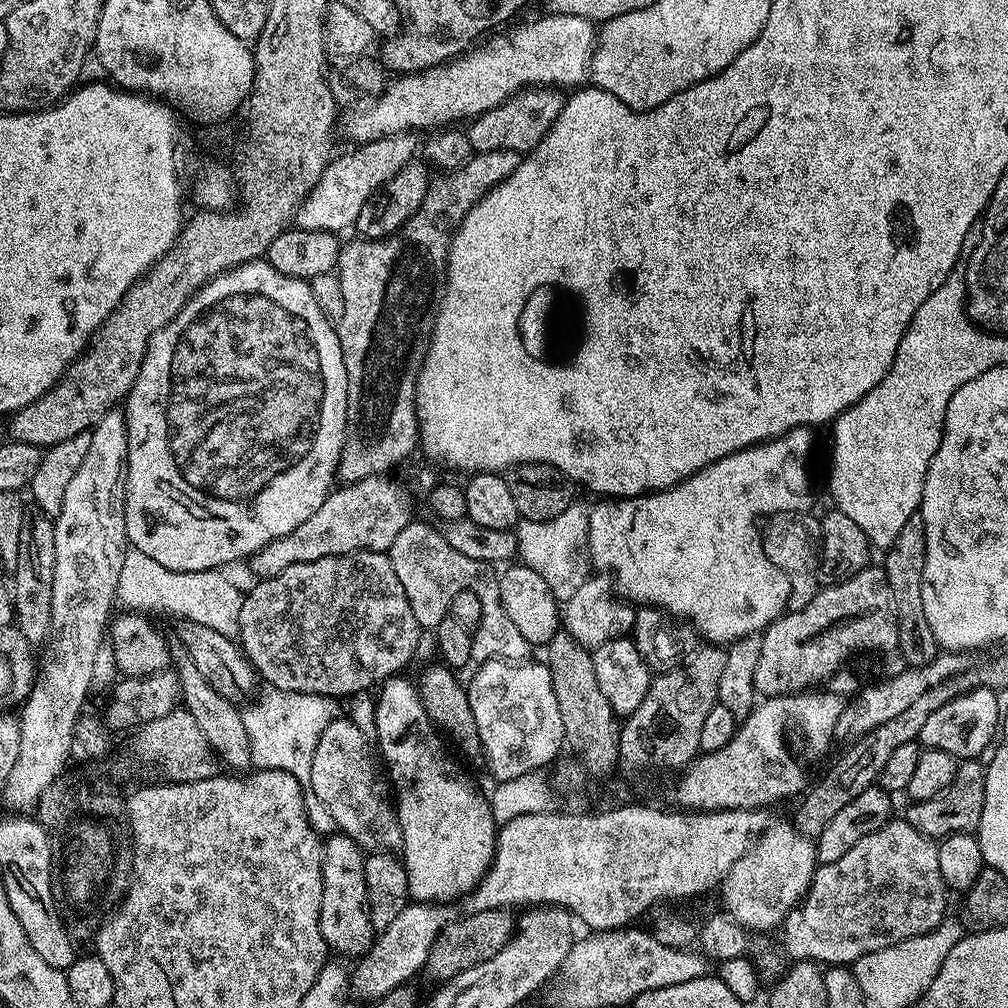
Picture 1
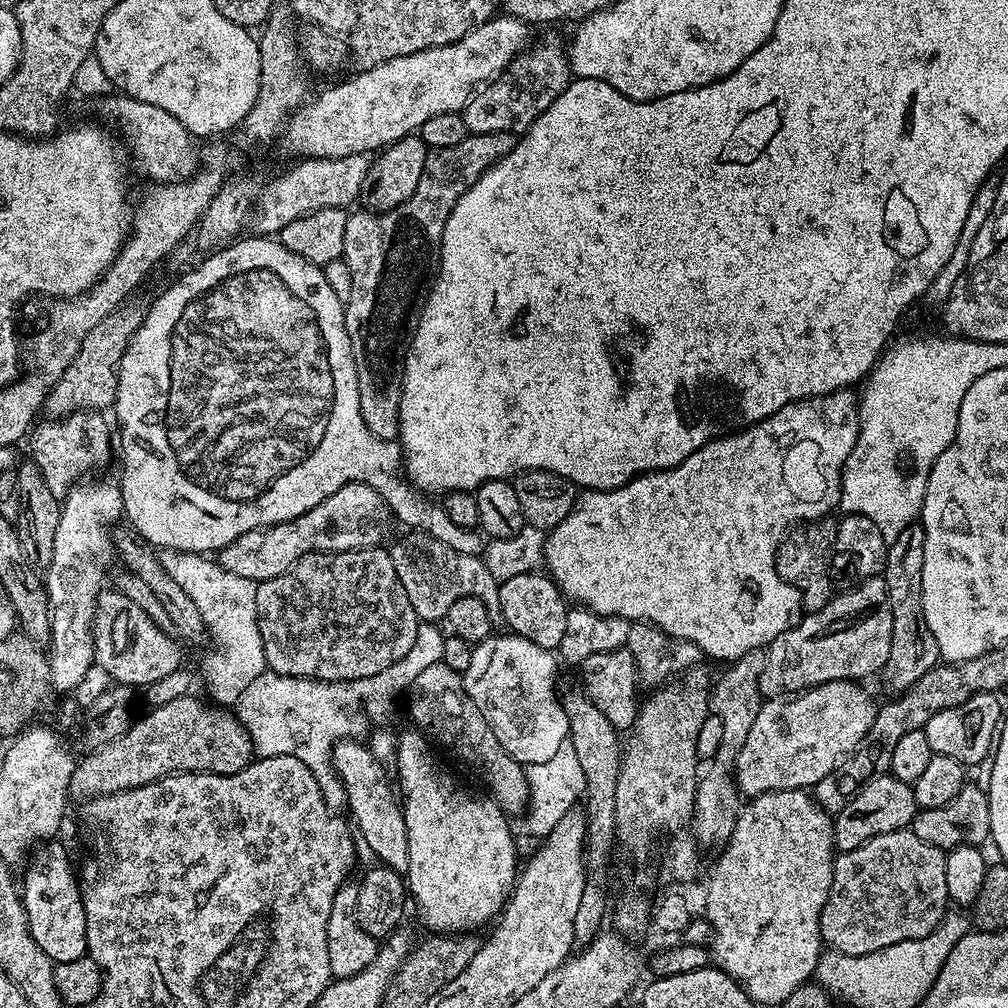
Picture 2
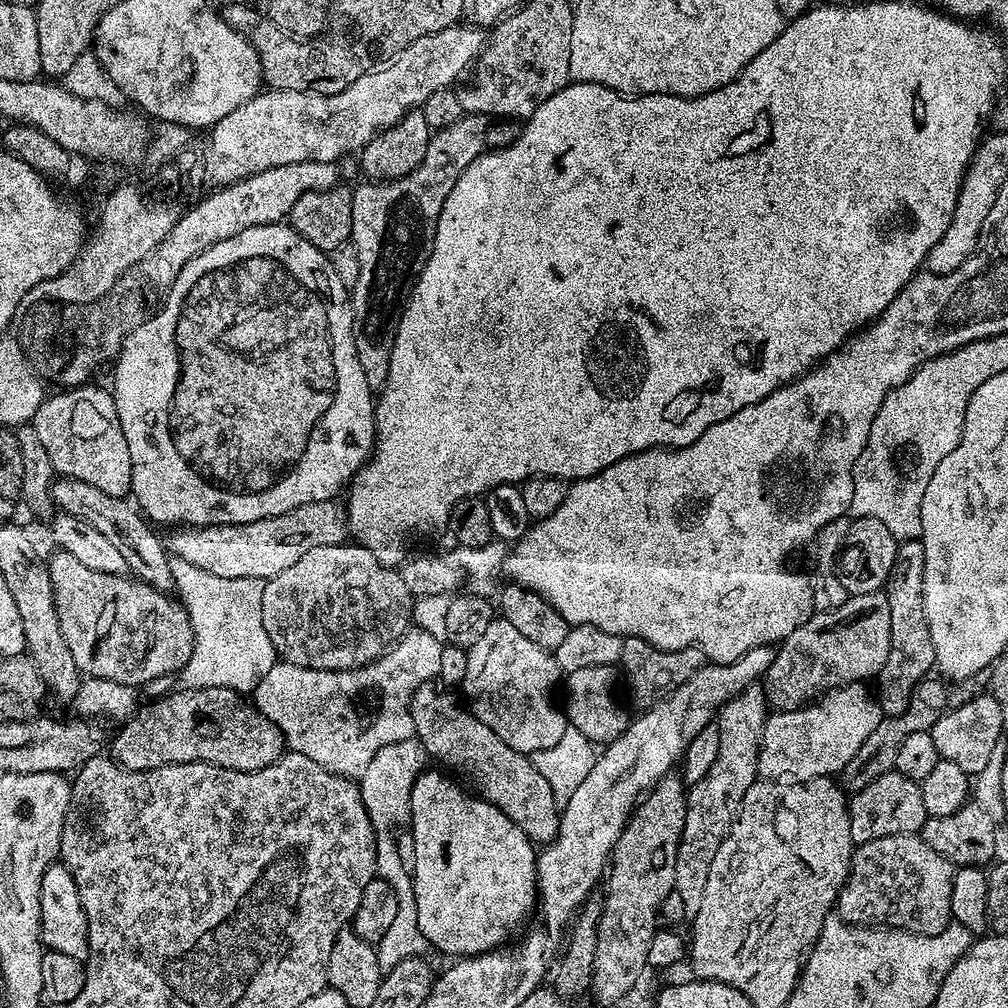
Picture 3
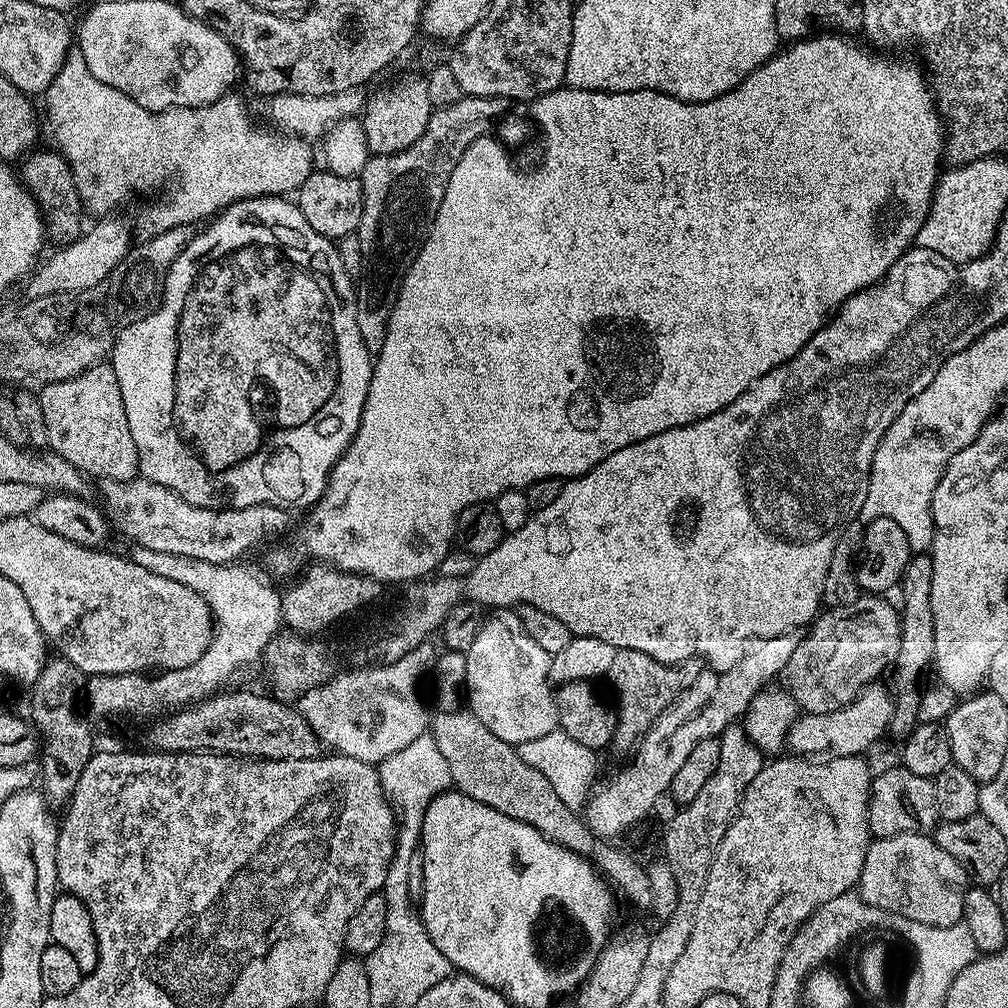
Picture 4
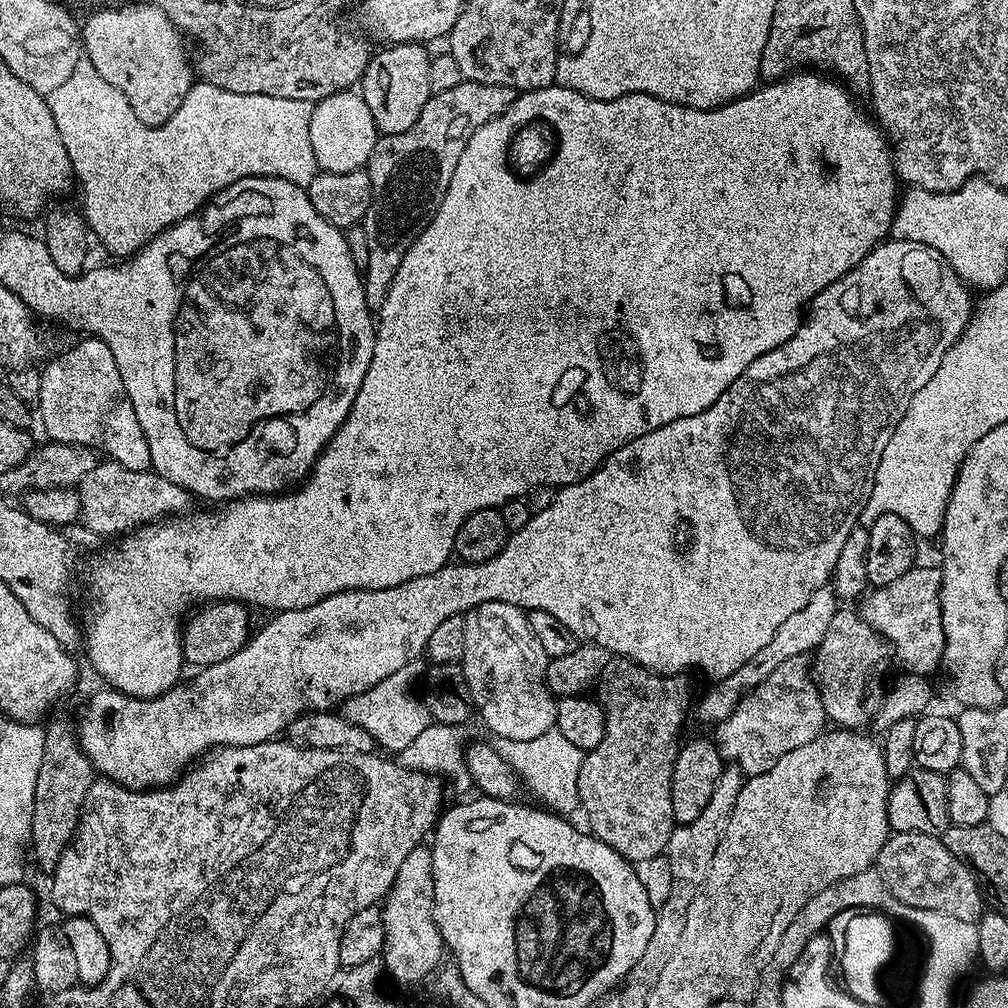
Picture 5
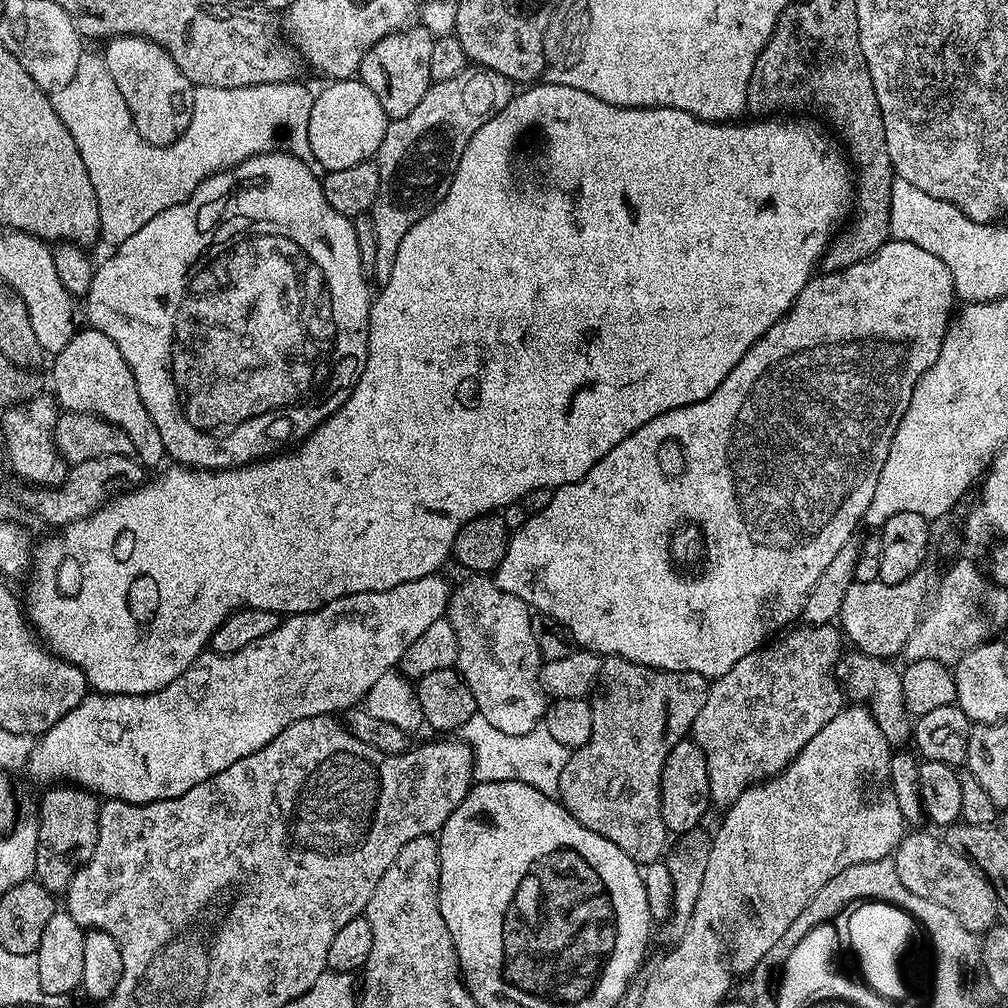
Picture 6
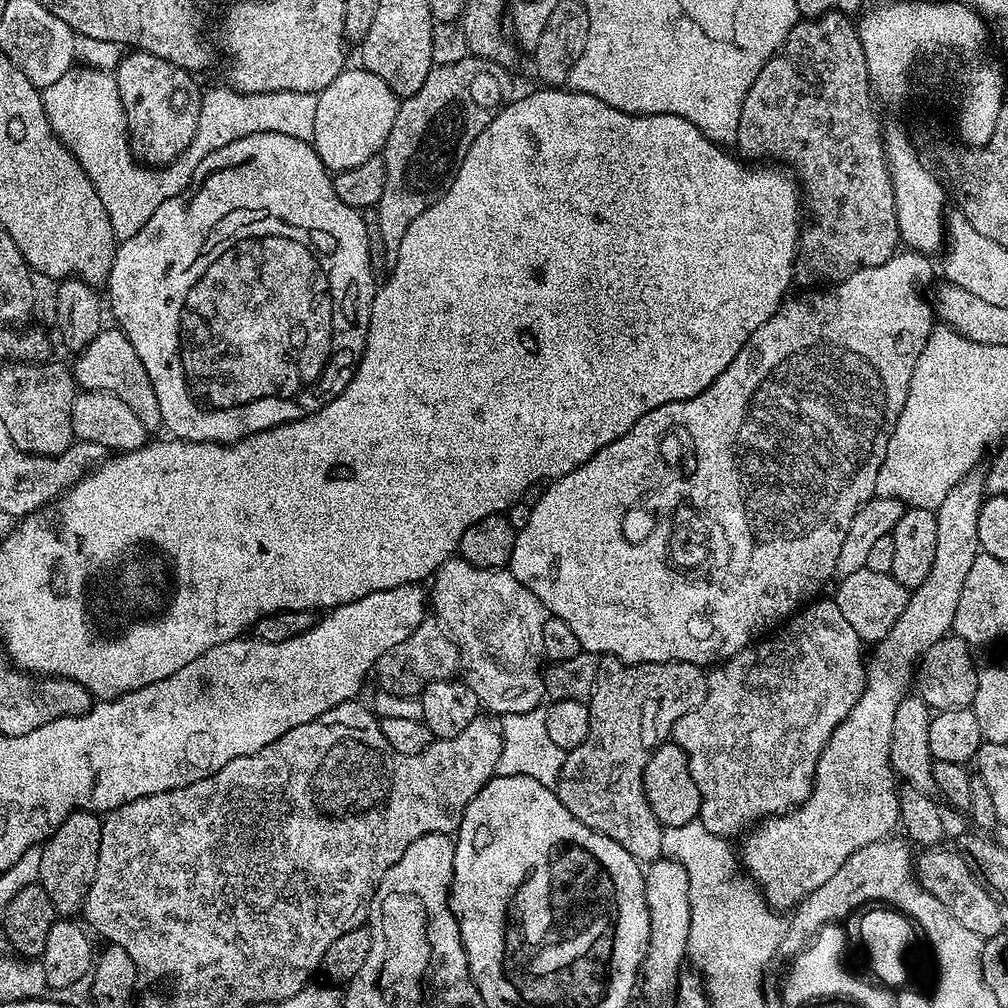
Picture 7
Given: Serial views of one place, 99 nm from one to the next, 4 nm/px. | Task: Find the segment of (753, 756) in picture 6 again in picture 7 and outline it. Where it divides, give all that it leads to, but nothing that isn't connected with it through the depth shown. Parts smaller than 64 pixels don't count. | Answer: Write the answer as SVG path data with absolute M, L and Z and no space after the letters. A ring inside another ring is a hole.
M813 599L807 606L801 607L779 630L757 639L738 654L734 654L729 660L715 665L708 672L708 689L702 706L698 706L694 710L690 710L690 714L678 718L678 722L672 728L671 739L686 754L690 762L690 772L694 774L694 782L698 785L698 794L700 795L698 819L706 830L710 830L711 834L725 838L733 838L732 836L736 835L739 837L753 822L782 816L807 802L808 795L812 793L812 781L816 779L816 767L822 750L830 742L833 730L848 717L850 710L854 710L854 706L862 694L866 656L865 653L860 653L862 642L856 633L856 626L848 621L846 614L842 614L842 610L838 610L835 599L820 599Z

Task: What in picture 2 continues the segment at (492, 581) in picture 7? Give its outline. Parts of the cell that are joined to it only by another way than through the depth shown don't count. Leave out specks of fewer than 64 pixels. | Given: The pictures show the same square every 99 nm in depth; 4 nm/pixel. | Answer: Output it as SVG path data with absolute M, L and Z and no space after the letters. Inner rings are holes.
M515 634L507 635L487 636L481 644L473 647L470 670L462 674L463 688L466 695L473 700L474 705L478 706L483 718L489 723L495 737L510 757L523 766L547 762L556 753L558 746L562 746L562 742L569 739L568 716L564 712L561 697L556 697L558 660L547 648L534 646L534 642Z

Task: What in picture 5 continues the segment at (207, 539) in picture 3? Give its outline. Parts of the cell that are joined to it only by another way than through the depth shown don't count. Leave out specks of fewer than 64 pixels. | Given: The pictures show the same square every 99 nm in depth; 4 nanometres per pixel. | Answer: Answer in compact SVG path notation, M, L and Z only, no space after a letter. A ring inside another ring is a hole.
M110 459L97 462L94 470L90 470L90 474L80 479L78 491L81 498L79 519L96 536L114 538L145 524L155 524L156 521L173 514L184 514L189 511L190 493L182 486L151 470L126 470L126 466Z

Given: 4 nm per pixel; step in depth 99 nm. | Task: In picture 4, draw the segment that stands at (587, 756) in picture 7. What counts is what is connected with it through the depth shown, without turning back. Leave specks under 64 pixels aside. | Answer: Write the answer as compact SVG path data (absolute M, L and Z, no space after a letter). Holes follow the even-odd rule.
M618 648L614 654L614 662L610 665L606 683L612 687L616 695L614 707L616 710L616 729L611 747L624 752L635 749L636 745L651 726L674 701L683 694L684 689L692 683L698 671L695 659L684 661L683 664L663 664L650 654L642 654L642 650L626 650Z

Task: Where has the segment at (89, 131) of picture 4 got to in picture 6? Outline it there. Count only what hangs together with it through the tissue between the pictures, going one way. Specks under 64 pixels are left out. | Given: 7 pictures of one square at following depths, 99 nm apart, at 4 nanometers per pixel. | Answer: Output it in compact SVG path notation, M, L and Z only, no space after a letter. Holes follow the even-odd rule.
M81 51L74 78L66 82L57 92L51 93L52 105L62 118L62 126L70 130L78 154L86 165L86 174L90 174L90 183L94 186L94 198L98 198L98 218L100 236L109 246L126 242L130 234L142 230L154 214L178 206L198 190L198 186L215 172L233 168L251 156L263 152L289 152L305 162L312 160L310 150L310 110L314 99L313 89L301 82L287 84L259 84L258 86L238 86L237 88L219 88L218 86L199 86L192 94L192 113L188 128L172 144L151 144L138 134L132 121L126 98L118 90L118 82L110 75L103 55L99 51Z

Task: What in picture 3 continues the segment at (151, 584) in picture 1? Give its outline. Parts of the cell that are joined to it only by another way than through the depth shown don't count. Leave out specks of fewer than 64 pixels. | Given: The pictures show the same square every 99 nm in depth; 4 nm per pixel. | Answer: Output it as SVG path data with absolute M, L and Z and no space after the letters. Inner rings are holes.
M177 556L170 559L170 574L174 574L175 595L187 610L194 630L192 656L178 673L178 679L181 680L179 683L185 688L218 686L241 694L255 693L258 682L262 682L262 674L266 674L266 670L270 670L270 666L278 662L270 634L266 634L266 626L262 626L264 581L258 578L218 578L218 574L198 570L198 566L190 566L190 562L184 562Z

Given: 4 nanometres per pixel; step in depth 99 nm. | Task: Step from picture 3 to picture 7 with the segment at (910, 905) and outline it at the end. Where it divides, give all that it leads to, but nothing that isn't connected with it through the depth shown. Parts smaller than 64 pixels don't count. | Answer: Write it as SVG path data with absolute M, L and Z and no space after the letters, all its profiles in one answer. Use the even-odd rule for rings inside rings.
M948 846L921 851L915 857L914 871L921 886L931 896L938 898L938 902L942 902L942 906L946 906L946 910L950 910L950 914L954 914L954 918L966 926L966 930L978 934L981 940L989 940L1005 931L1006 925L1002 922L1002 910L998 910L998 902L994 902L986 885L966 866L959 852Z

